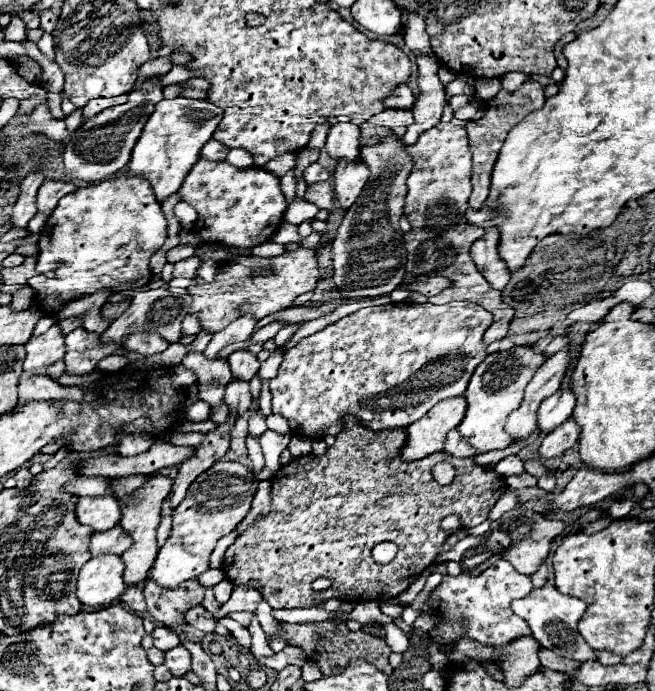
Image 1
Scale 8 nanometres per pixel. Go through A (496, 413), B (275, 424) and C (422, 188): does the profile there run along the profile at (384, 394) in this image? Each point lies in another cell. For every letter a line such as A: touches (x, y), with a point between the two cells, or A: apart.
A: touches (472, 373)
B: touches (285, 418)
C: touches (474, 303)

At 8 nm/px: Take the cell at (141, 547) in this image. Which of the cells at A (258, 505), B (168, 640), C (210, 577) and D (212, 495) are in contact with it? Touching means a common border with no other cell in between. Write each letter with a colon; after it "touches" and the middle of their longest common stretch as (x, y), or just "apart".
A: apart
B: apart
C: apart
D: touches (152, 564)

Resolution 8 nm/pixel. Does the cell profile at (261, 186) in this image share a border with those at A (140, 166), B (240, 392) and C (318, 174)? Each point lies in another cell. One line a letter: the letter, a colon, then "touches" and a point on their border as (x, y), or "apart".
A: touches (187, 173)
B: apart
C: apart

